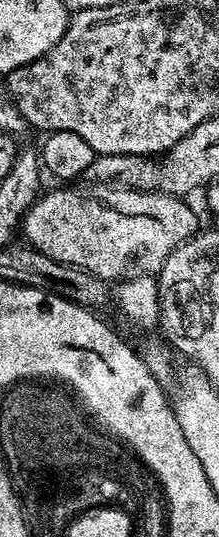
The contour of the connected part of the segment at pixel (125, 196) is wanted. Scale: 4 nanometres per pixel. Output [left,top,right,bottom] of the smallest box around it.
[22,183,200,282]

